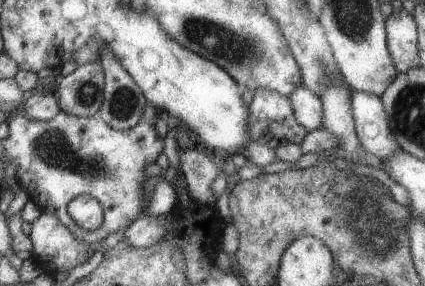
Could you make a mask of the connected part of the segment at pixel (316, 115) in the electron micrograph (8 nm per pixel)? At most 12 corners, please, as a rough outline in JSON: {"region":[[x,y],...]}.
{"region":[[298,86],[289,97],[309,132],[323,127],[322,100]]}

